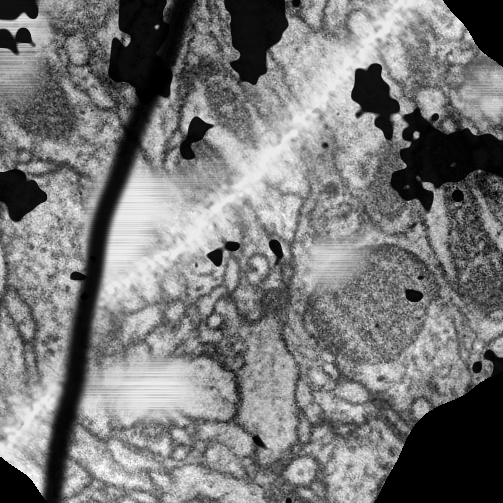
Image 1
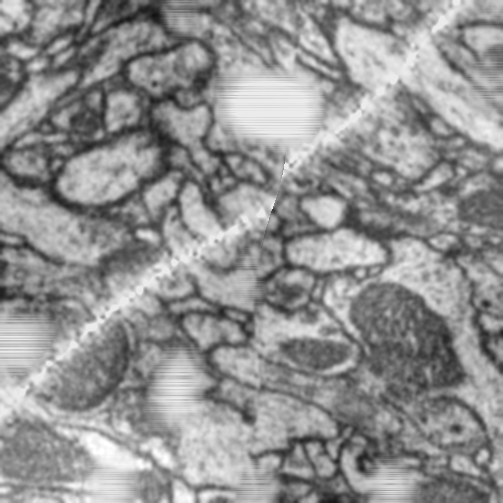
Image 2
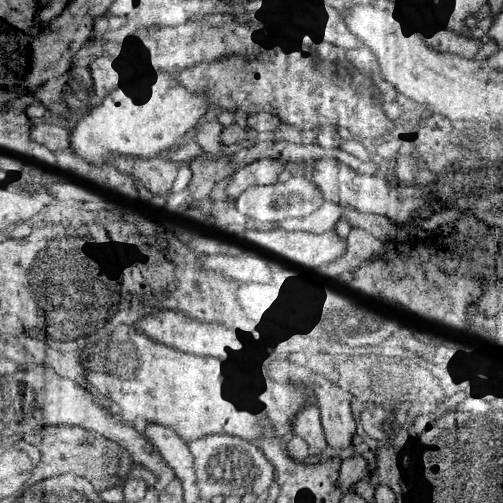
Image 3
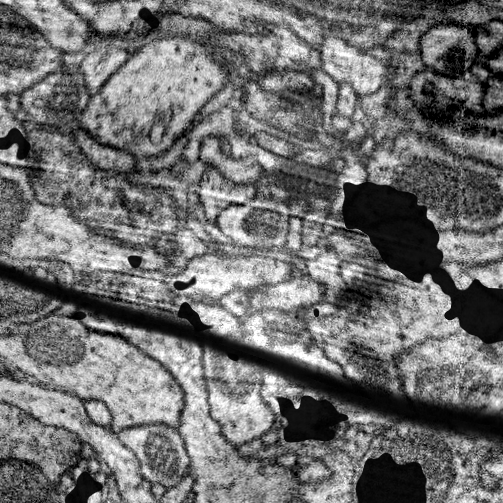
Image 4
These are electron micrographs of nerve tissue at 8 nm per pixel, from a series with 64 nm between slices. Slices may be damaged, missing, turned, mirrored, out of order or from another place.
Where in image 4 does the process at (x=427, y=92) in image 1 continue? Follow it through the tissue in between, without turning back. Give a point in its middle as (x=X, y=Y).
(x=97, y=411)

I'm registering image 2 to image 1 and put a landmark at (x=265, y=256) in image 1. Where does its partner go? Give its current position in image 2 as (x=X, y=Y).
(x=174, y=287)

